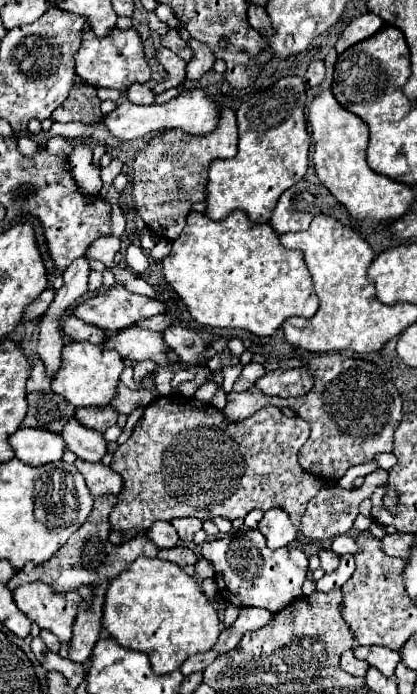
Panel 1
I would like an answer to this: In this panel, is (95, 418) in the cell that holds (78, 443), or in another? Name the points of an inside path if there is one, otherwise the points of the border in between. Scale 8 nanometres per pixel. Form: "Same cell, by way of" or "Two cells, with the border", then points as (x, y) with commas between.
Two cells, with the border (74, 418), (77, 421), (79, 421), (81, 425), (84, 425), (89, 429), (94, 429), (99, 433), (104, 433)

